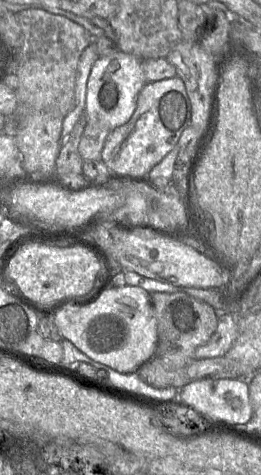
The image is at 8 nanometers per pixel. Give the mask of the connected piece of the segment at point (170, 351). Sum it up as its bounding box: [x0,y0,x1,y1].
[137,292,219,389]

